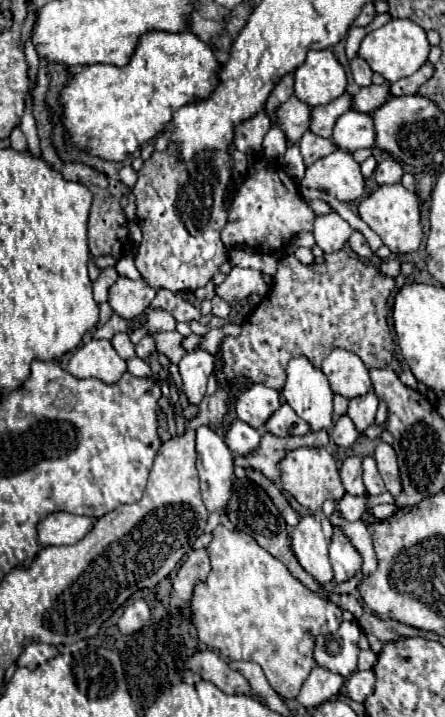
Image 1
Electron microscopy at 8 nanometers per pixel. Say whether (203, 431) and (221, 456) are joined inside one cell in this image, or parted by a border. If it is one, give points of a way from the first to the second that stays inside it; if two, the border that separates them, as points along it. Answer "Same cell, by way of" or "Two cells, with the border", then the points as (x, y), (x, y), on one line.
Same cell, by way of (216, 443)

